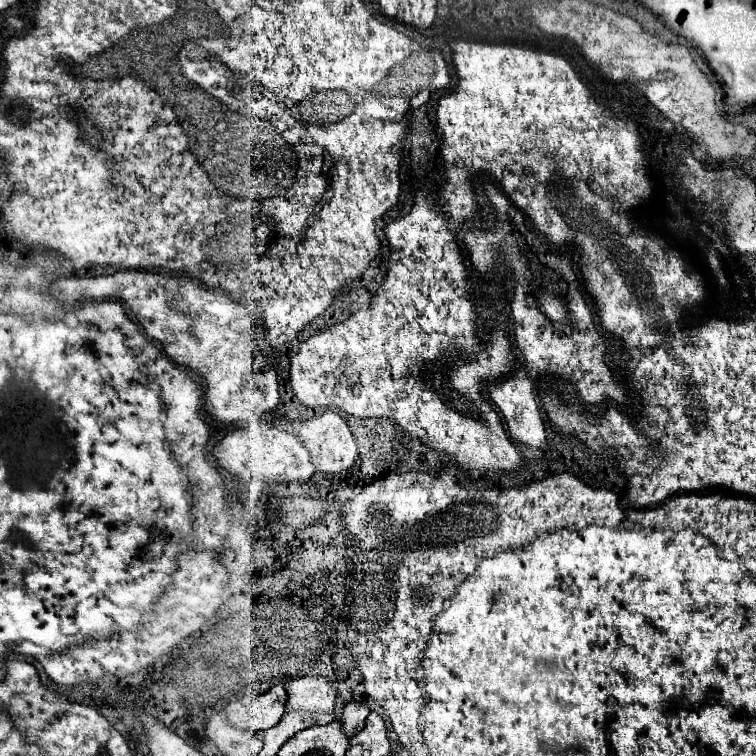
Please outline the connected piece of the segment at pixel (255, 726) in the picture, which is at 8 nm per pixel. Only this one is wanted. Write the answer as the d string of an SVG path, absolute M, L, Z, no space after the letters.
M276 684L260 696L244 696L240 700L230 702L224 708L224 716L230 726L248 732L260 732L272 728L282 718L284 704L286 704L284 684Z

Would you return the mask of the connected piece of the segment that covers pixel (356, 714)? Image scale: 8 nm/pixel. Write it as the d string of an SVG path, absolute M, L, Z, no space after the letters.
M350 702L344 706L342 710L342 716L340 716L340 726L344 730L344 734L348 738L352 738L356 732L360 732L360 728L364 728L364 722L366 722L366 716L370 714L368 706L362 704L362 702Z

